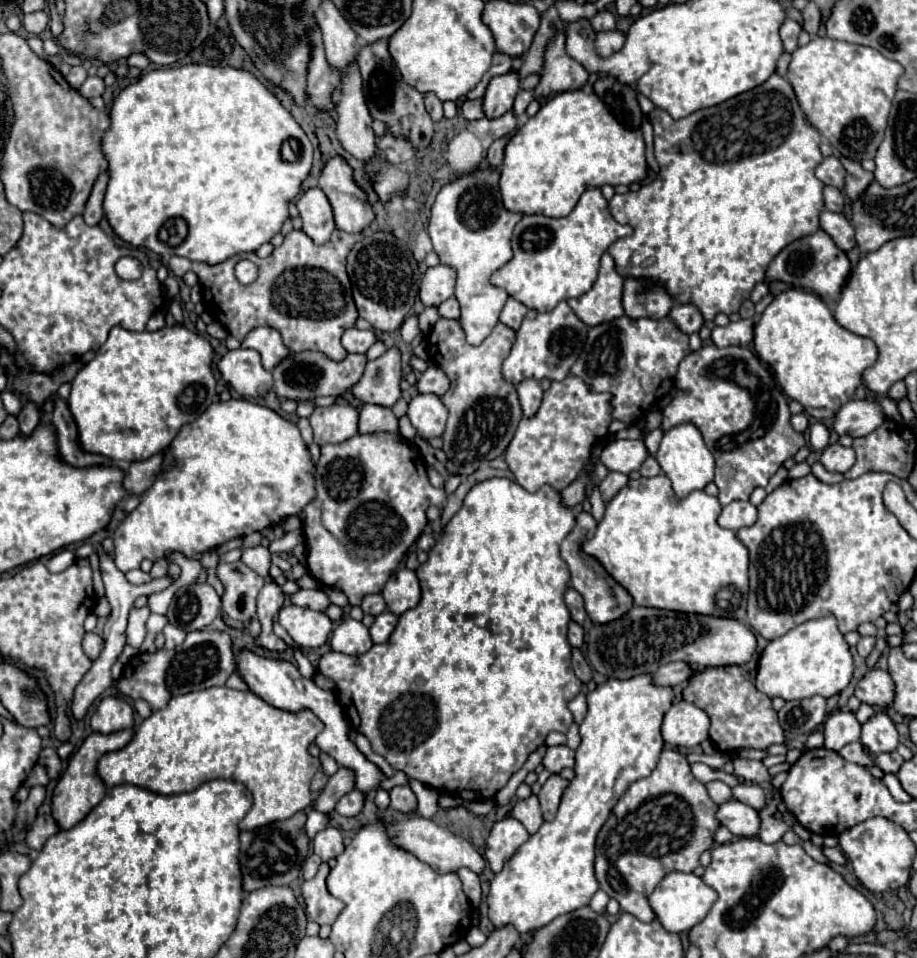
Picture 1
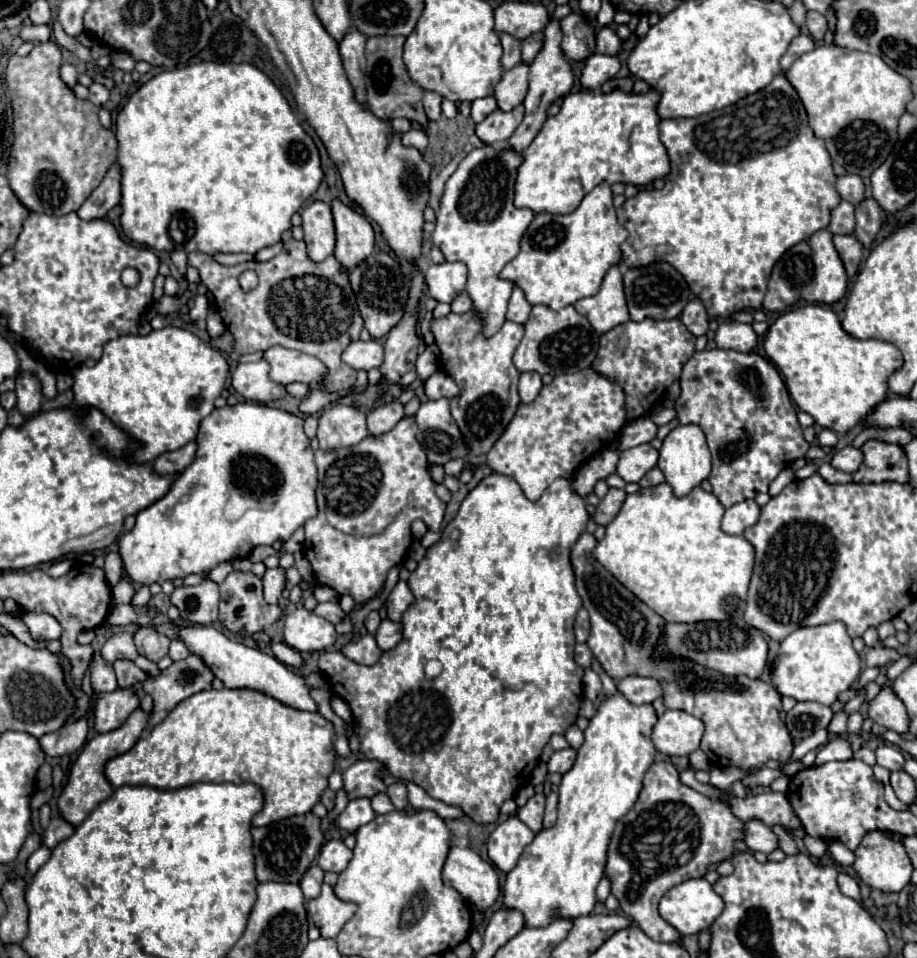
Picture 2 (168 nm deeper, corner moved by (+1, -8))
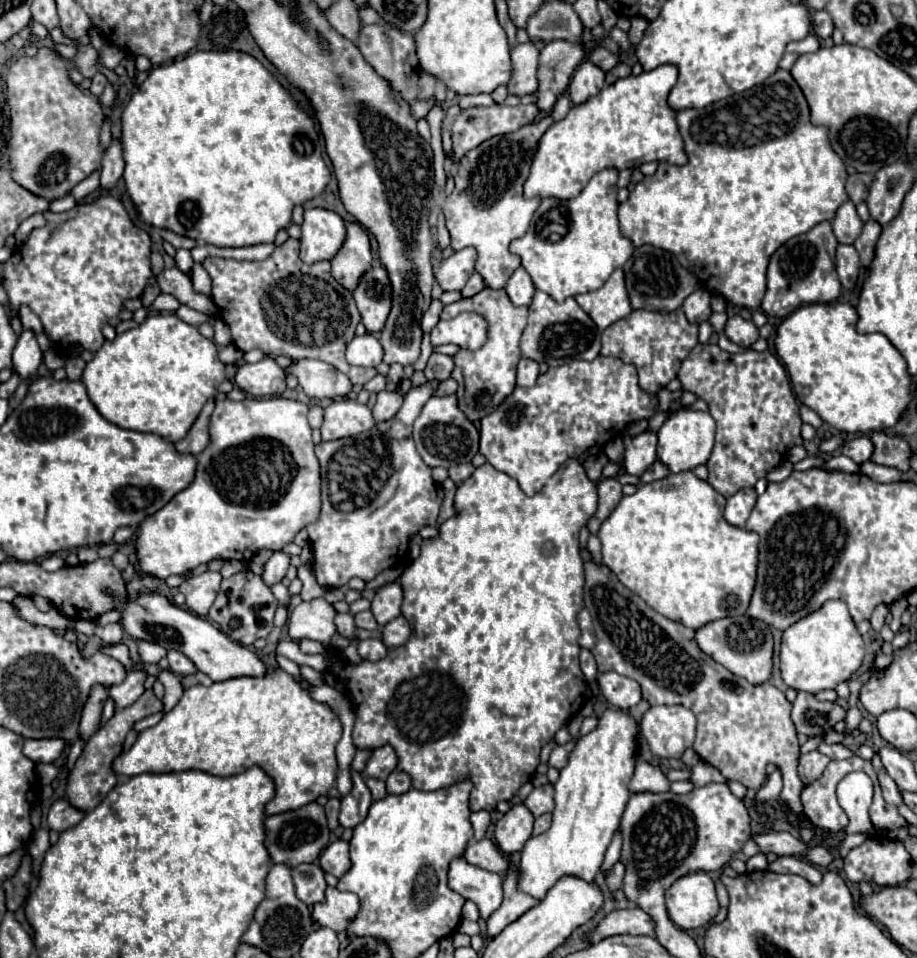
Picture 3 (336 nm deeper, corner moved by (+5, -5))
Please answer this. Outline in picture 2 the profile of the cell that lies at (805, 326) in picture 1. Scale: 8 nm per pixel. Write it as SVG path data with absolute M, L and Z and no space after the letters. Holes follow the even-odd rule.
M799 305L779 315L779 319L765 333L763 349L771 363L783 375L783 381L795 405L801 411L809 413L821 427L833 429L837 433L847 433L849 429L853 429L871 407L885 399L887 377L897 367L901 367L901 353L891 343L875 339L861 341L851 337L849 333L843 331L839 317L825 305Z

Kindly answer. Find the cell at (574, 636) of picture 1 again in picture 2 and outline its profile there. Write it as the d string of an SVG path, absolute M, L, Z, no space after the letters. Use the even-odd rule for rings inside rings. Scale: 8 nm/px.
M577 643L575 645L575 663L581 667L589 667L591 665L591 651L585 643Z

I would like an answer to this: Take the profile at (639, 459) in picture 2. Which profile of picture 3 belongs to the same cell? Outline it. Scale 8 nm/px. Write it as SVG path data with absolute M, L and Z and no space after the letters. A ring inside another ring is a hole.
M647 430L647 432L635 436L625 448L625 460L623 460L625 472L633 474L633 476L641 476L657 460L655 446L657 446L655 432Z

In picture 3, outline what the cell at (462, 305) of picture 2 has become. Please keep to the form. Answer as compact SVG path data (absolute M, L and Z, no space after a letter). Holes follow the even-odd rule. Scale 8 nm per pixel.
M475 272L475 274L469 278L469 282L465 284L465 288L463 288L461 292L463 292L465 298L469 298L469 296L475 296L477 292L481 292L483 288L485 288L485 280L481 278L481 274Z

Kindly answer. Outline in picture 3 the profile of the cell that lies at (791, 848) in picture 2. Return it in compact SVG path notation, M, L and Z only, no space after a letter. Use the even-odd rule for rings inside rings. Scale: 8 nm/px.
M779 856L773 864L767 866L767 870L777 872L777 874L799 874L813 884L819 884L823 878L823 874L815 866L811 866L799 858L793 858L793 856Z

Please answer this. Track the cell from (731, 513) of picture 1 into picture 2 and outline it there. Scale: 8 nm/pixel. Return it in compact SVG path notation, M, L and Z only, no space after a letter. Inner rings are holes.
M749 499L749 501L735 503L725 511L721 529L729 535L741 535L747 527L755 525L757 521L759 521L759 507L753 499Z

